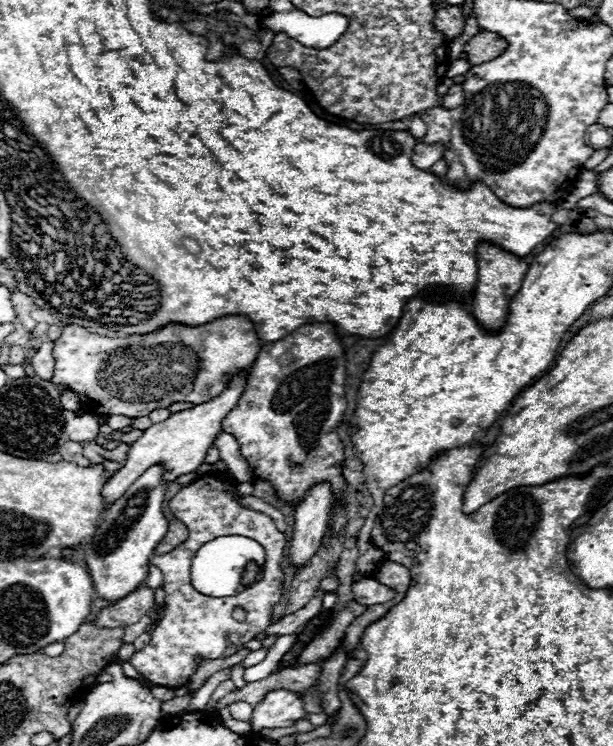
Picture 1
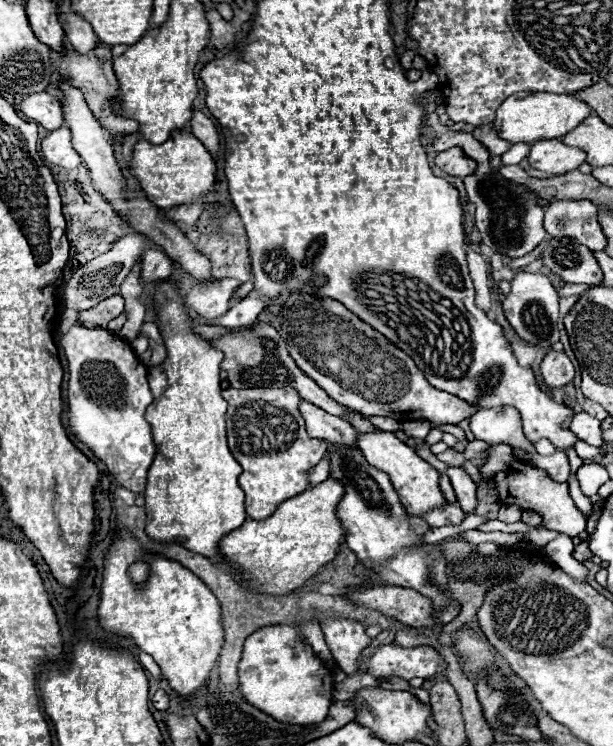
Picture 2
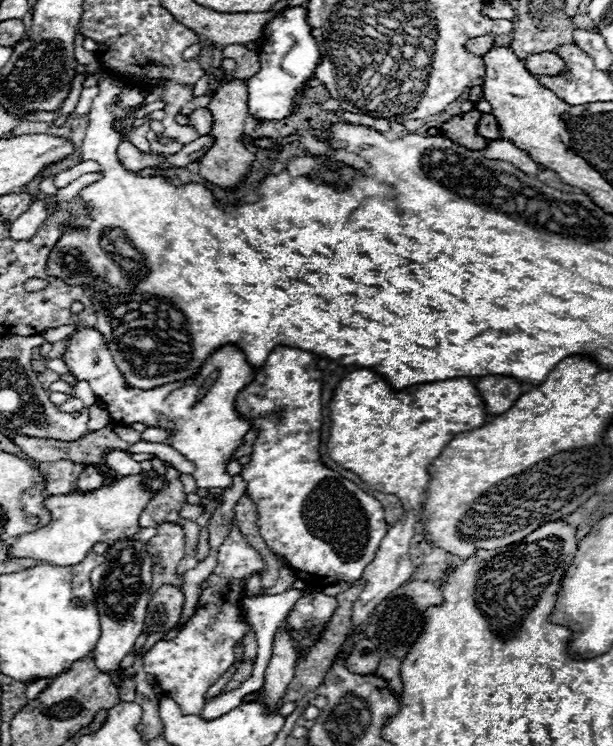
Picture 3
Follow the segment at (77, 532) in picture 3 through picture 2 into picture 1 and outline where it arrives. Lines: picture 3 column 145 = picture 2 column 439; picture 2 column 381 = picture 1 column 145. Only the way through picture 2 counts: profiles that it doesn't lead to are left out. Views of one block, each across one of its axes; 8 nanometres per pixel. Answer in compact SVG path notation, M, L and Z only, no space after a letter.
M250 368L242 370L240 374L232 376L226 390L222 394L218 394L216 398L204 402L204 404L198 404L190 410L182 410L182 412L174 412L170 414L170 418L166 418L164 422L160 424L152 424L150 428L144 430L144 434L130 446L128 450L128 458L126 458L126 464L114 472L112 478L108 478L108 482L104 484L102 488L102 494L106 498L106 504L112 504L116 502L126 490L128 486L144 472L148 470L150 466L162 462L166 466L166 472L164 472L164 480L166 482L174 482L178 476L182 474L188 474L188 472L196 472L196 469L204 463L206 454L216 436L222 432L222 420L224 416L236 408L240 396L244 394L246 390L246 376L248 376Z

